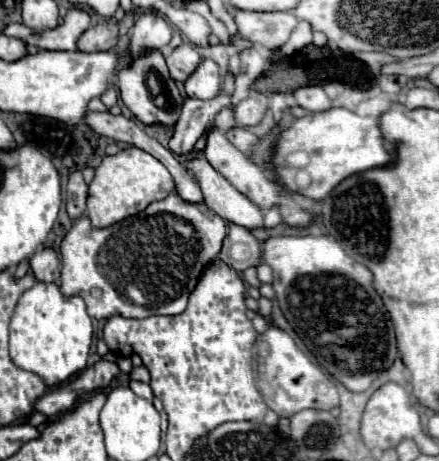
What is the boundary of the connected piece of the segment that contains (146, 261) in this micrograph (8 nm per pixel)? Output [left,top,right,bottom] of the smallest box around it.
[61,192,227,320]

